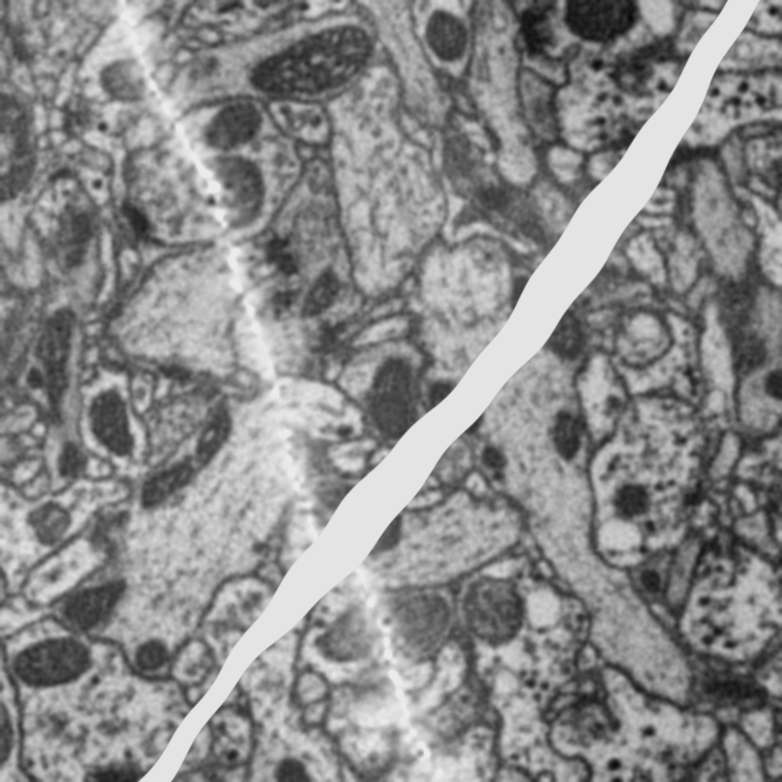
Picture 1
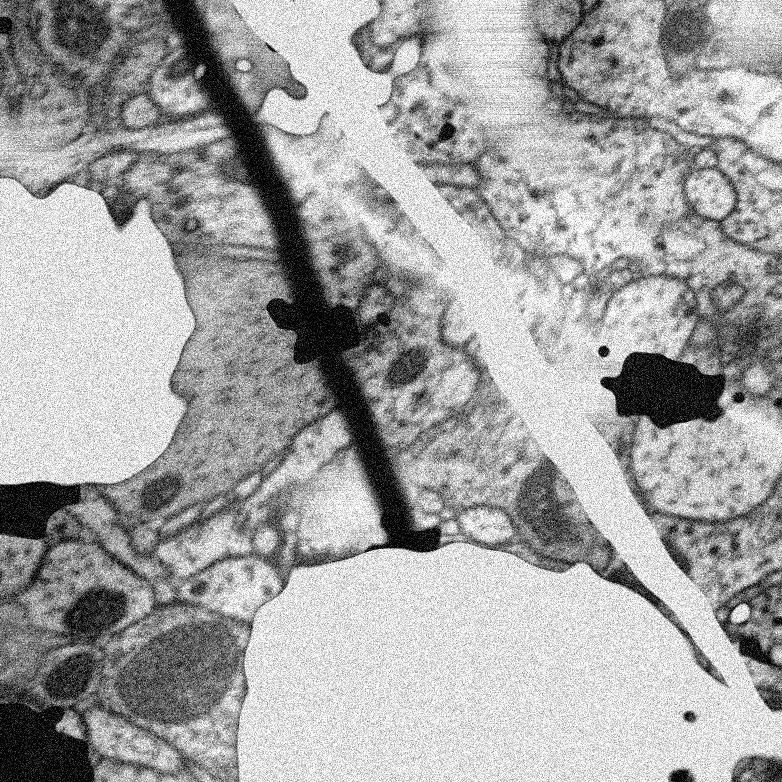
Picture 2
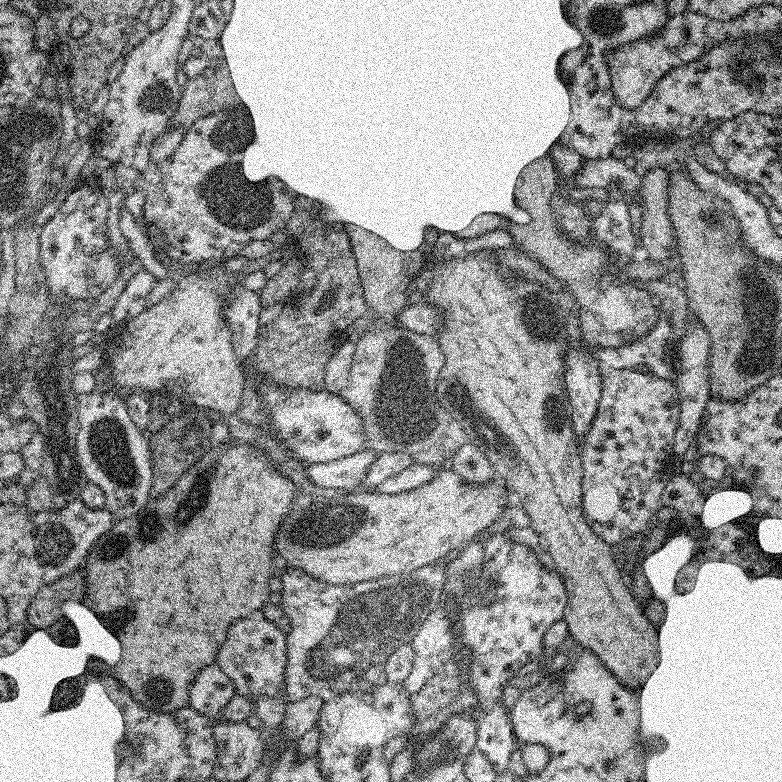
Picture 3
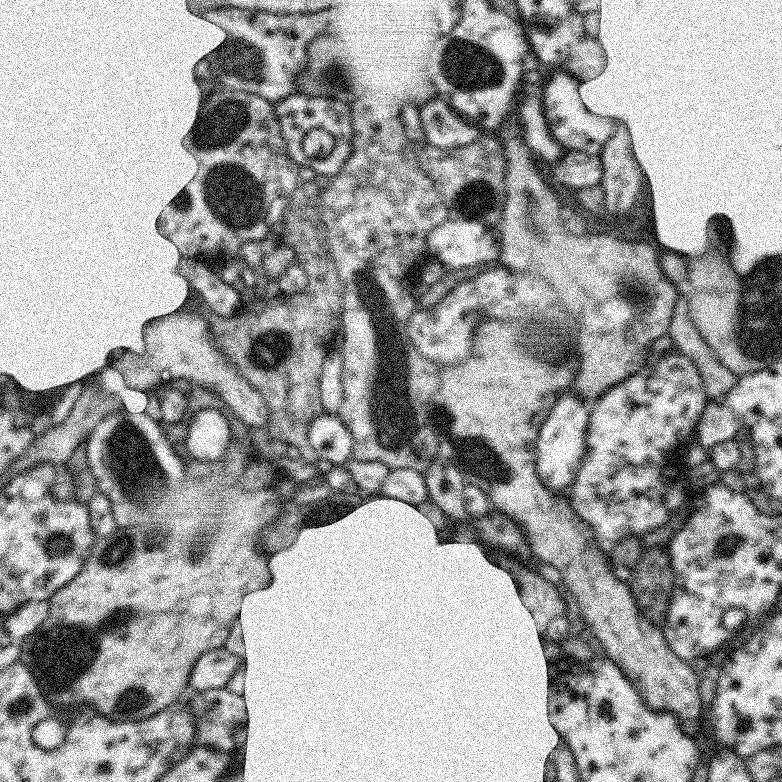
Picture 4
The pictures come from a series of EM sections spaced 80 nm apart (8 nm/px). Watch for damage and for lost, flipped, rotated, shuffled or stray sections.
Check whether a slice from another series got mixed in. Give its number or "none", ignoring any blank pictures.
2

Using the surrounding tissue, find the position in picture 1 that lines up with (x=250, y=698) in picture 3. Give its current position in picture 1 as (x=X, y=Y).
(x=249, y=679)

